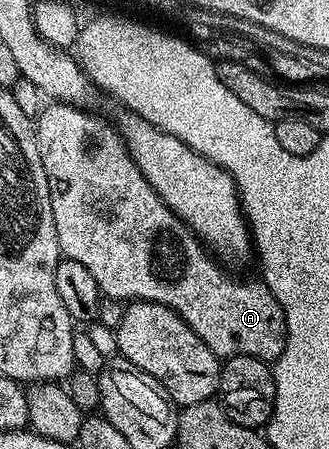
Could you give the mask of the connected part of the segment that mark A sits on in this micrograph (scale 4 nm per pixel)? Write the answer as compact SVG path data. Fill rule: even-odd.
M54 102L41 107L41 111L36 119L36 133L38 135L38 151L40 152L40 164L44 164L44 176L48 180L48 192L50 193L50 204L52 206L52 220L56 226L56 236L58 237L59 251L65 257L76 260L76 264L84 264L88 272L92 275L92 280L96 280L99 291L107 298L121 298L123 300L139 300L141 302L159 302L168 308L172 308L212 348L212 352L217 354L219 359L225 360L232 356L252 356L259 358L261 362L273 363L282 354L282 349L286 343L286 317L272 292L267 288L266 283L261 280L255 282L245 282L242 278L233 278L229 274L229 269L223 268L212 257L209 250L199 242L195 234L190 231L185 222L181 222L174 213L160 200L160 196L144 180L140 168L132 160L132 156L126 150L126 143L122 141L122 135L118 133L113 125L110 126L89 109L80 106L68 106L64 102Z

